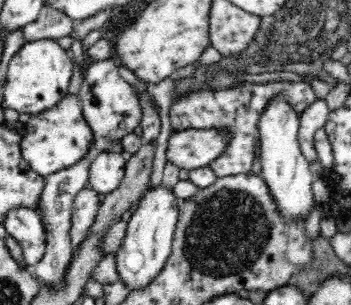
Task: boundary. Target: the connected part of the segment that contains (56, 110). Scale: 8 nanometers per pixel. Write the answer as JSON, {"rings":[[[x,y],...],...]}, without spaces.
{"rings":[[[68,93],[55,106],[40,114],[32,115],[24,124],[26,135],[21,141],[21,152],[30,169],[38,175],[46,177],[72,167],[83,160],[90,151],[95,135],[84,117],[84,109],[80,107],[78,97],[80,97],[78,94]]]}

